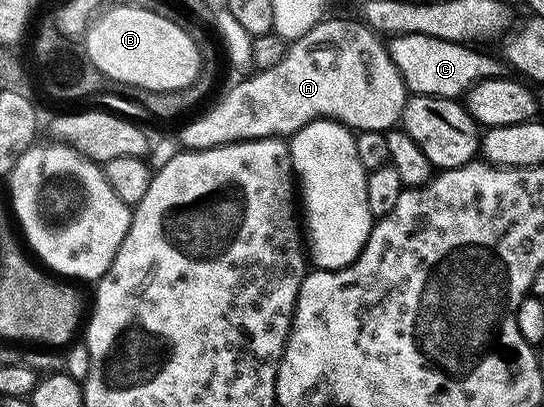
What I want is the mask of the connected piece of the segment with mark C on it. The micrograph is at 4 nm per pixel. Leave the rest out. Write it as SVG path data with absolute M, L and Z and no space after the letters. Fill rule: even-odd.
M394 35L387 44L388 55L399 69L407 90L413 95L437 95L443 99L459 100L473 83L498 75L502 71L499 58L491 59L480 51L471 51L463 43L443 43L425 35Z

